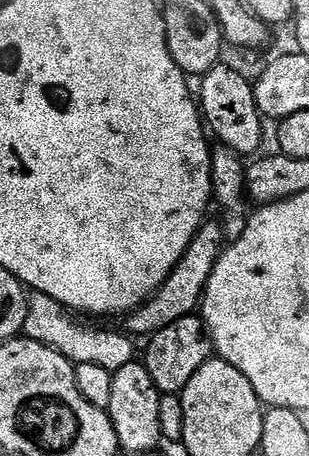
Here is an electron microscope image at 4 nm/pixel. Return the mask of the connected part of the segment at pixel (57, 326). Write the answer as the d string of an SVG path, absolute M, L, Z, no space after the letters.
M32 291L28 295L28 308L26 309L26 321L22 332L23 338L33 339L66 357L73 365L99 365L107 371L122 369L122 365L133 362L133 340L127 334L119 335L116 331L95 331L92 327L83 327L75 323L71 314L66 313L58 301L46 297L46 293Z

